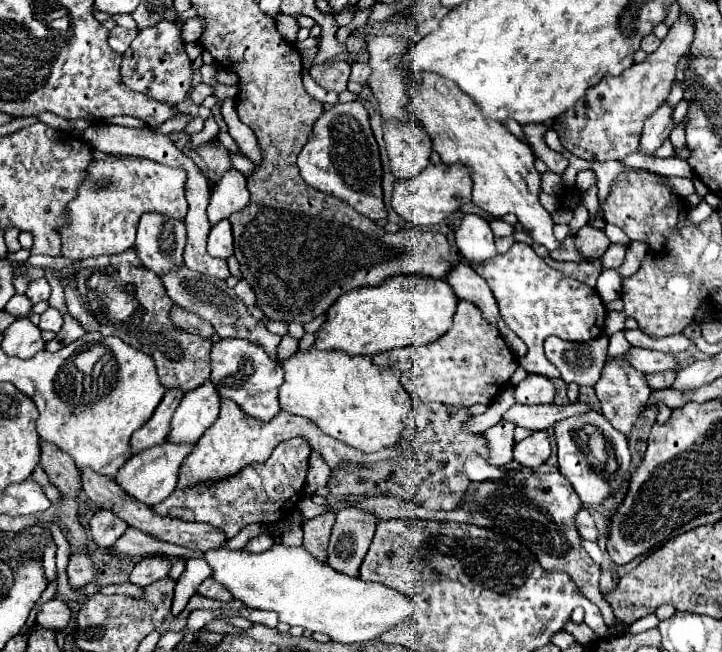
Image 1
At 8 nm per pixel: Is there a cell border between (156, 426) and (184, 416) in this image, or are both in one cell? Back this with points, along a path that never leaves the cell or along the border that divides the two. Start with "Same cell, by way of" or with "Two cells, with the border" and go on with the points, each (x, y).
Two cells, with the border (165, 441), (171, 430), (172, 416), (174, 415), (176, 408), (178, 408), (178, 406), (180, 405), (182, 398), (185, 396), (185, 393)

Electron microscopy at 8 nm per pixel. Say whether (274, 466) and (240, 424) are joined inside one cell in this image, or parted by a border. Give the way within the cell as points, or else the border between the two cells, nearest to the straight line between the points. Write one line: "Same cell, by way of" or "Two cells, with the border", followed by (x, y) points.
Two cells, with the border (242, 470), (253, 463), (265, 462), (265, 459), (272, 455), (274, 448), (288, 439)

